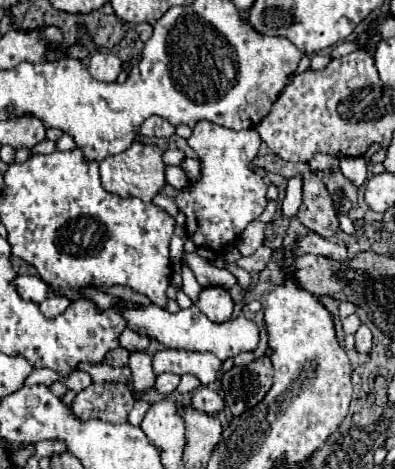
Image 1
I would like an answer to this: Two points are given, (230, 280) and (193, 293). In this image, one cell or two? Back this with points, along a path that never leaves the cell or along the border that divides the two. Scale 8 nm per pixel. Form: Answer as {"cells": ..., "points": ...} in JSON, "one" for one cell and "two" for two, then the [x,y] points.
{"cells":"two","points":[[183,258],[192,269],[192,272],[194,272],[198,284],[203,289]]}

